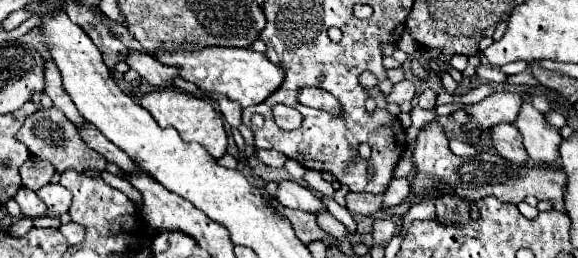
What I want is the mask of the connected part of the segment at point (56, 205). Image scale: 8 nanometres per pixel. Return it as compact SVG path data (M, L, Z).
M46 184L36 194L48 206L50 216L60 216L60 214L68 212L68 208L70 208L72 194L68 190L64 190L60 184Z

